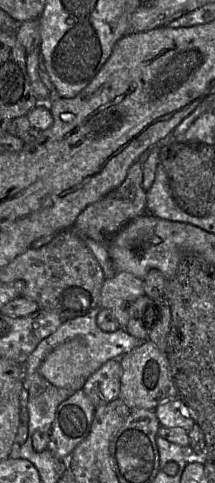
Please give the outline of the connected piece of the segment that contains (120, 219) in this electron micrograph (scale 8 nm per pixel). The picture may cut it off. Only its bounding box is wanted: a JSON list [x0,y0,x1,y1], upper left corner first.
[71,162,147,241]

